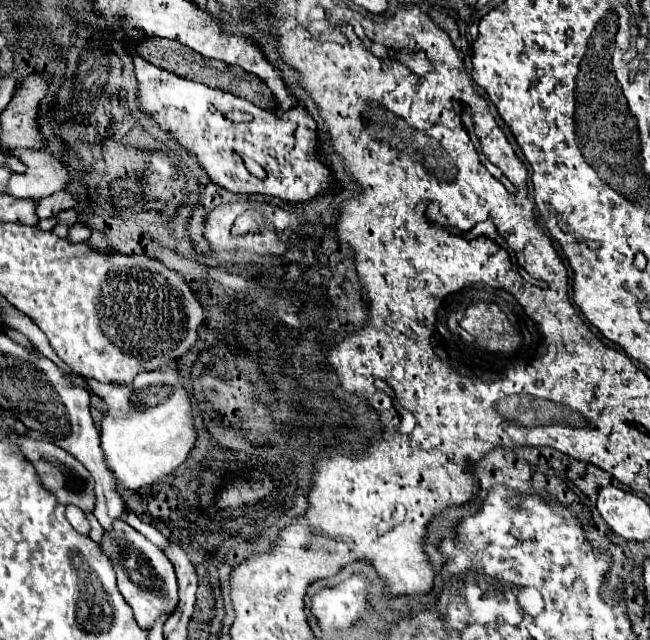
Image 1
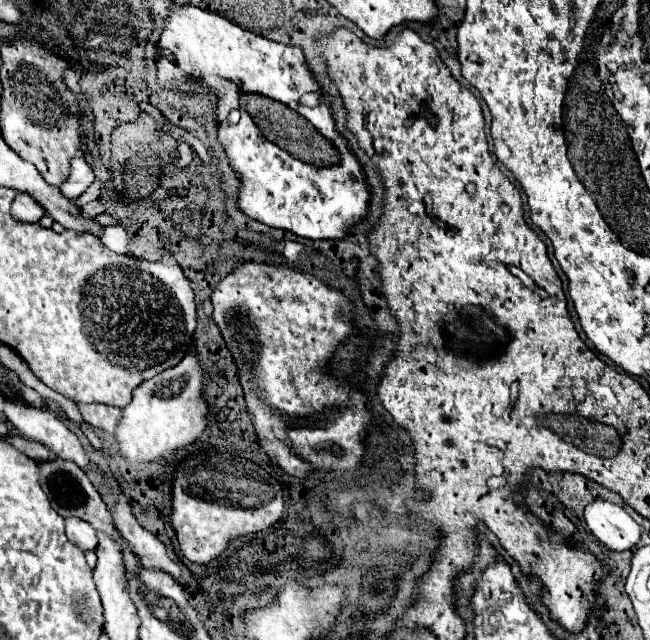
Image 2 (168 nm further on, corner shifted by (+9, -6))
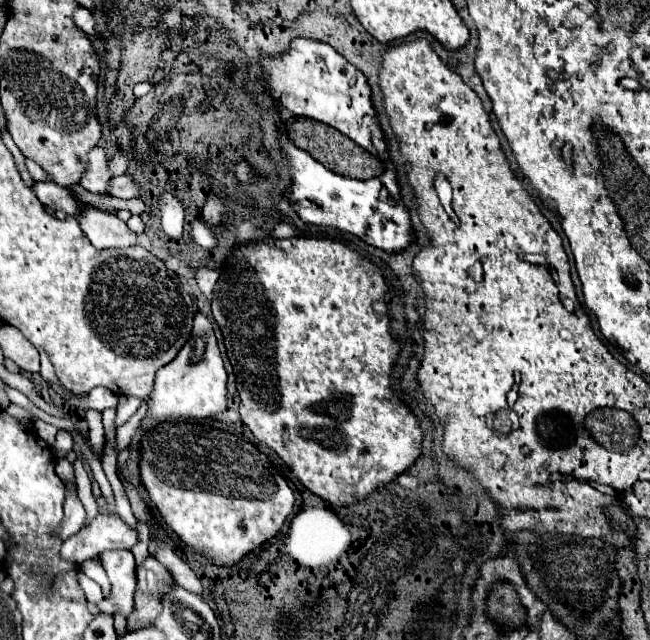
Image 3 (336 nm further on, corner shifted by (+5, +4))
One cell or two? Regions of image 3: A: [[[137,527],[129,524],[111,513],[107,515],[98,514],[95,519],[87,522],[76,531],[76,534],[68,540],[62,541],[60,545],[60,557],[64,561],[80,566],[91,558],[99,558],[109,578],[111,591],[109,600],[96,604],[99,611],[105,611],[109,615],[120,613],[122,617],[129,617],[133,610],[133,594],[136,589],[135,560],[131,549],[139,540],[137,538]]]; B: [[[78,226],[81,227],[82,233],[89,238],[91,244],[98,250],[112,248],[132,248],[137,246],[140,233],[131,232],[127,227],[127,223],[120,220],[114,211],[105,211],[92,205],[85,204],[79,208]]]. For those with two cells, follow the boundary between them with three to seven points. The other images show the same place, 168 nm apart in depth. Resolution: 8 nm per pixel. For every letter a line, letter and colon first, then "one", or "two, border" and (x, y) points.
A: two, border (130, 551), (125, 548), (111, 548), (103, 551), (99, 557)
B: one

